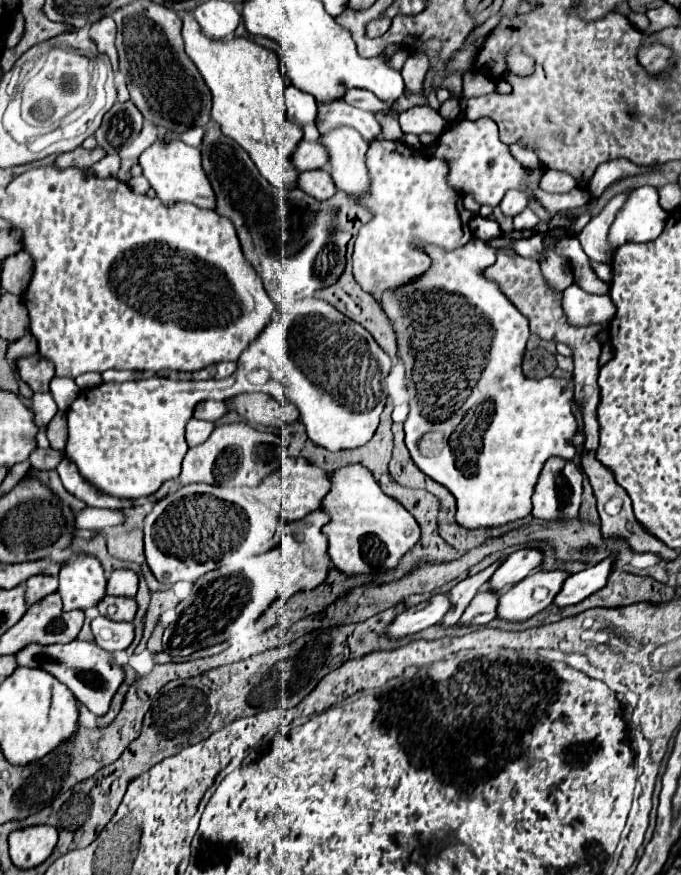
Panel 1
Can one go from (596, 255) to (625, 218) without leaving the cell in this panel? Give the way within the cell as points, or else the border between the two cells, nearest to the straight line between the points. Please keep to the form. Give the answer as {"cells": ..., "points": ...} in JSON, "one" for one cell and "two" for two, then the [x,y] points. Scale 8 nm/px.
{"cells":"two","points":[[612,253],[609,232],[616,218],[616,213],[624,205],[625,198],[628,198],[629,191]]}

